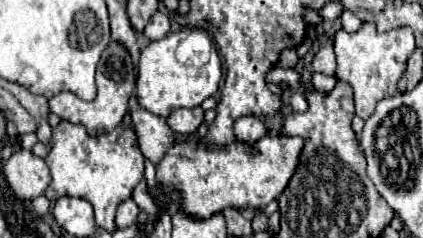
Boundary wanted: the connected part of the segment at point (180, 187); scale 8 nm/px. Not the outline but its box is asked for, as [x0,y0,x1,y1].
[156,136,304,218]

